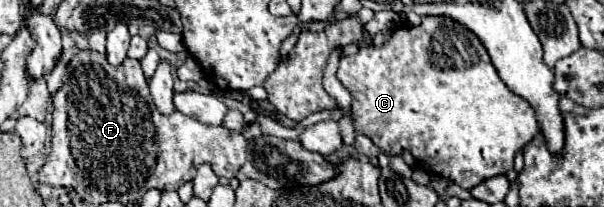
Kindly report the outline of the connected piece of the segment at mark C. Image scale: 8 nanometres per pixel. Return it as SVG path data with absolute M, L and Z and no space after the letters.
M424 17L422 19L422 25L418 27L398 27L390 41L386 41L382 47L364 47L360 49L356 55L350 55L350 57L342 57L340 59L340 67L338 67L338 73L336 77L340 79L340 83L350 91L352 95L352 113L354 113L354 127L356 127L356 133L362 133L366 137L372 139L374 145L378 145L386 155L402 155L402 151L410 151L412 157L416 159L418 167L424 169L426 173L434 173L434 175L442 175L442 177L450 177L456 185L464 187L464 189L472 189L476 187L480 181L486 181L490 177L496 177L496 175L506 175L510 169L512 169L512 161L514 161L514 155L526 145L532 141L532 137L536 133L540 133L540 125L536 121L536 115L534 115L534 109L530 107L530 103L526 99L522 99L520 95L512 93L504 83L502 79L498 77L484 45L480 43L480 39L468 31L466 27L462 27L460 23L452 21L452 19L446 19L446 17Z

